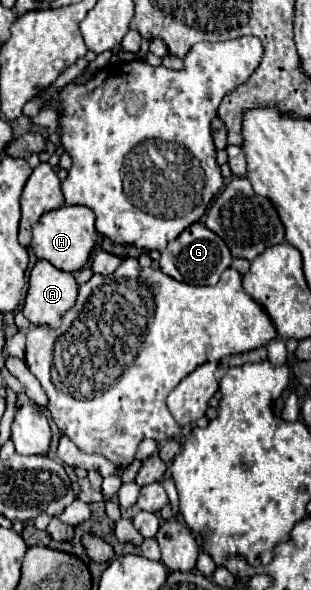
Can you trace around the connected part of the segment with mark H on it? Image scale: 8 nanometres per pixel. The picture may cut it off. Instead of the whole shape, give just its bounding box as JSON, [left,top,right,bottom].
[31,206,97,272]

